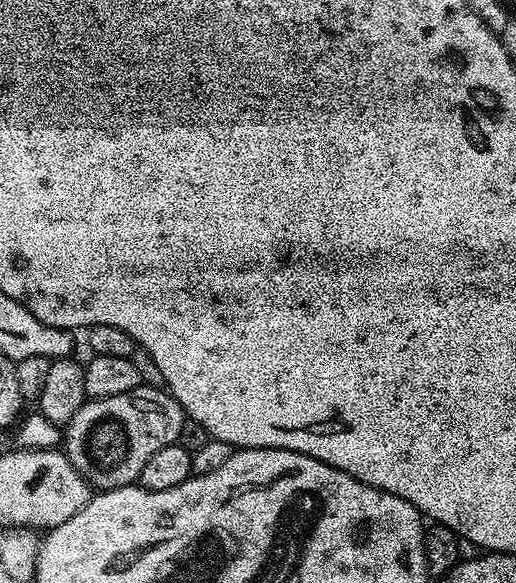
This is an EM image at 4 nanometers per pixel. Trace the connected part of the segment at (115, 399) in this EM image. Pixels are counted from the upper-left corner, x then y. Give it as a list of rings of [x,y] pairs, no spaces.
[[[141,386],[126,394],[114,394],[110,398],[85,400],[83,406],[74,414],[62,436],[62,448],[68,460],[78,470],[83,480],[88,481],[93,489],[109,492],[115,488],[135,485],[142,474],[142,466],[162,446],[177,443],[186,417],[184,407],[167,391]]]

